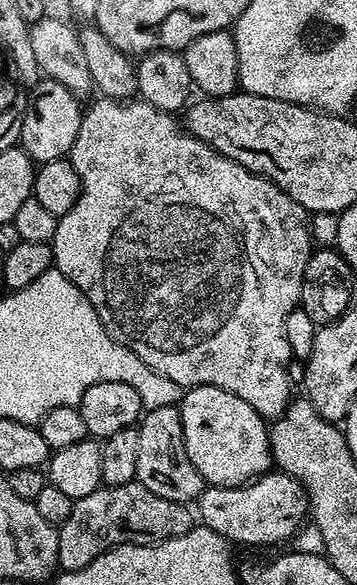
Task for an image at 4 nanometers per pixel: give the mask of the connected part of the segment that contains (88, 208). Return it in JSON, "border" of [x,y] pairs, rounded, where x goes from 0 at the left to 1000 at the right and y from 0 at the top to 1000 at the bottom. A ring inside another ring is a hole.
{"border":[[[269,168],[269,176],[232,191],[227,221],[216,221],[216,241],[193,267],[204,289],[227,309],[227,330],[193,357],[193,364],[162,369],[165,383],[143,407],[143,441],[151,462],[182,467],[216,494],[261,521],[328,585],[347,586],[406,624],[440,631],[473,651],[496,651],[518,665],[597,658],[675,679],[695,692],[709,692],[739,718],[768,720],[798,706],[821,680],[821,658],[810,651],[810,617],[821,610],[810,583],[798,583],[798,542],[840,523],[838,503],[849,492],[854,453],[866,446],[877,417],[871,395],[860,390],[866,364],[810,330],[798,330],[765,309],[742,301],[686,289],[664,275],[608,262],[574,241],[541,234],[521,215],[501,210],[476,190],[454,190],[398,173],[347,173],[339,169]]]}

